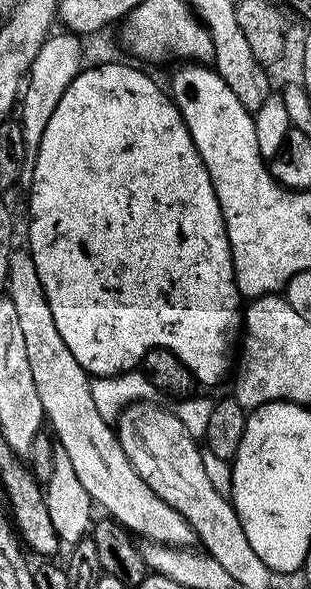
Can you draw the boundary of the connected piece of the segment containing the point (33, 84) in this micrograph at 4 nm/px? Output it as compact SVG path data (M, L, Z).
M71 32L54 33L47 38L43 48L32 62L25 82L25 89L21 96L19 123L22 128L24 146L26 154L24 156L22 170L20 172L18 187L27 190L34 180L34 166L37 163L37 152L39 144L42 142L43 132L46 131L47 123L51 120L51 115L55 112L55 107L62 99L63 92L71 84L71 80L79 74L83 68L81 63L80 37Z

